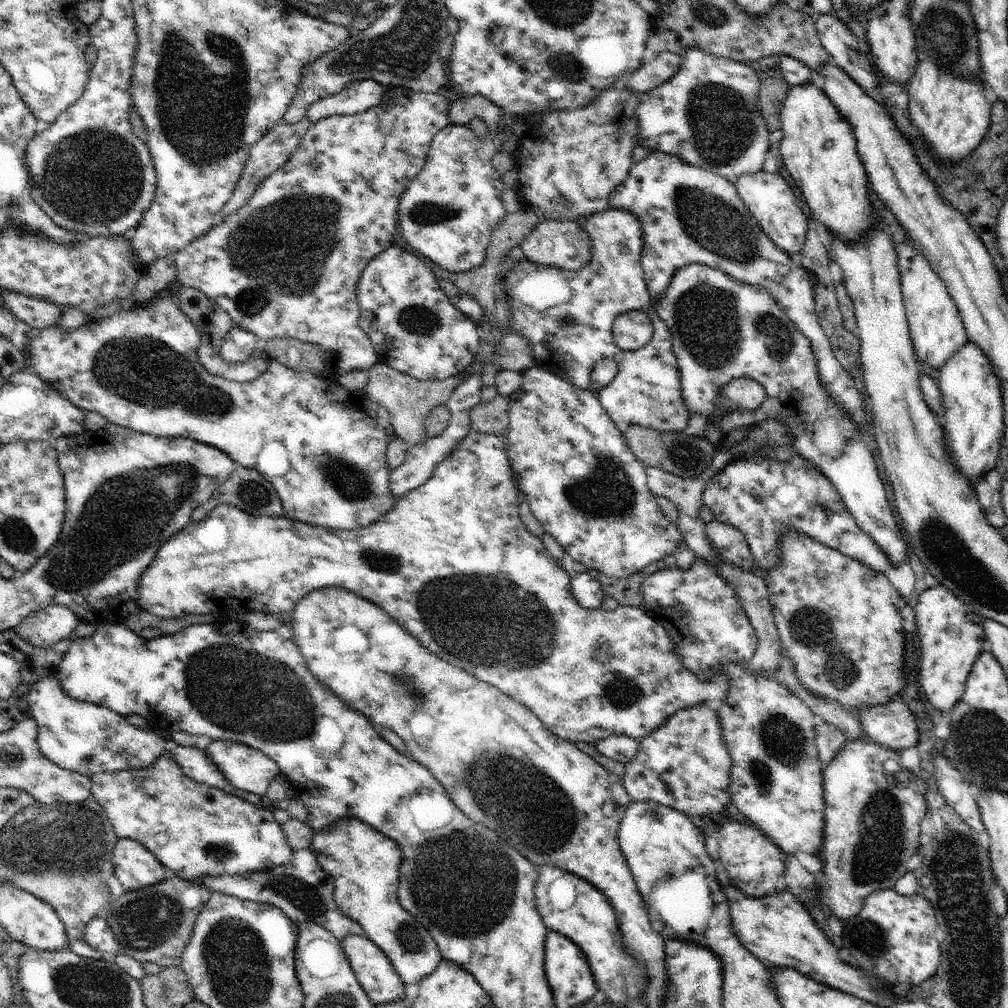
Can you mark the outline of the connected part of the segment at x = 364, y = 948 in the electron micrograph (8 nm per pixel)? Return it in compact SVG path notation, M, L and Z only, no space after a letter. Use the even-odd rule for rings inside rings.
M348 935L342 940L358 984L375 1005L406 998L406 984L390 959L365 936Z

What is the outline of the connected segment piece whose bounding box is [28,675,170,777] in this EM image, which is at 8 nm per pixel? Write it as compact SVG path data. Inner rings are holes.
M48 675L30 686L28 704L30 717L38 724L37 744L40 752L60 768L68 768L84 776L148 768L170 746L155 730L140 730L132 726L125 716L109 708L70 698L64 694L62 684L54 675Z

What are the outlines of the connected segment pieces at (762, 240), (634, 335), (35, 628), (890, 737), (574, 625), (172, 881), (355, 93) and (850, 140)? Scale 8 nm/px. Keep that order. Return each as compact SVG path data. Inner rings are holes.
M651 152L630 168L628 178L612 192L610 209L632 212L644 232L644 248L640 254L643 277L654 304L664 296L670 278L678 268L700 263L752 286L770 292L784 314L808 338L816 362L818 376L830 398L834 398L848 416L861 428L866 414L860 392L830 346L830 340L818 324L815 309L814 281L803 266L797 266L784 250L780 250L758 226L758 222L740 198L735 184L726 178L684 164L676 156Z
M635 310L618 315L611 331L614 344L630 352L644 348L650 342L653 324L642 310Z
M50 604L48 608L33 612L14 628L16 634L32 644L34 648L48 650L61 644L61 640L69 638L78 626L79 620L70 608Z
M894 699L884 706L860 706L855 712L866 736L888 750L900 752L918 745L917 719L908 705Z
M470 429L470 434L462 442L456 444L452 454L434 468L432 478L429 478L416 490L410 490L406 496L397 499L395 505L382 518L378 518L376 522L372 522L364 528L334 530L301 523L284 516L254 516L241 511L236 506L230 506L230 504L217 506L206 516L206 520L202 520L201 523L189 522L160 547L154 562L146 568L146 572L138 580L138 604L145 611L150 611L153 615L168 620L216 614L220 609L239 611L240 613L258 611L264 614L284 615L291 613L298 601L302 600L302 597L310 591L318 588L334 588L334 586L346 588L348 592L354 592L356 596L362 596L383 608L398 626L402 626L426 650L430 650L452 666L461 668L477 679L499 688L506 696L514 698L516 702L520 702L525 708L534 712L554 736L577 745L581 743L595 745L612 734L623 734L641 741L682 708L692 708L706 700L718 702L728 698L730 676L718 675L715 685L700 682L696 674L690 672L690 669L682 664L678 653L674 652L674 644L668 638L662 624L658 624L656 620L650 618L644 610L636 606L622 605L610 611L602 607L586 610L576 602L570 592L572 578L561 566L561 560L554 558L545 548L542 540L530 533L520 519L521 499L519 499L519 490L514 482L514 473L510 468L508 458L506 458L505 443L501 437L478 434ZM600 650L606 650L604 658L612 656L614 660L596 662L596 656L600 654Z
M176 875L140 890L125 892L110 903L108 926L120 942L122 953L138 962L152 962L161 968L178 967L196 919L212 892L204 885L182 880Z
M373 80L352 82L340 94L330 96L324 100L317 100L306 112L306 118L311 124L332 117L333 115L356 115L378 104L385 87Z
M814 82L802 84L802 86L790 87L788 96L782 104L782 112L780 115L782 124L782 132L784 137L779 142L779 154L785 164L786 170L792 174L796 186L802 190L810 211L816 214L816 218L822 222L822 225L832 230L829 234L836 234L838 238L846 238L846 244L858 242L856 238L870 228L870 214L872 214L872 206L868 200L868 178L864 172L864 166L856 154L856 140L854 140L854 132L850 128L850 123L842 118L842 114L838 112L838 108L832 104L832 100L824 94Z

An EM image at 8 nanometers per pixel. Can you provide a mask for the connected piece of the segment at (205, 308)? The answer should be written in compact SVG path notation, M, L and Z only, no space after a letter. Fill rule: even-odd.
M185 287L179 293L180 298L180 310L184 312L184 316L198 328L200 332L200 346L198 347L198 360L200 364L210 372L210 374L217 375L226 380L236 381L244 383L252 380L256 380L258 376L262 376L268 368L269 362L259 354L252 356L248 362L234 363L226 362L222 356L220 356L220 347L224 337L235 324L232 322L231 316L228 312L222 310L217 304L214 304L206 294L200 292L199 288Z

